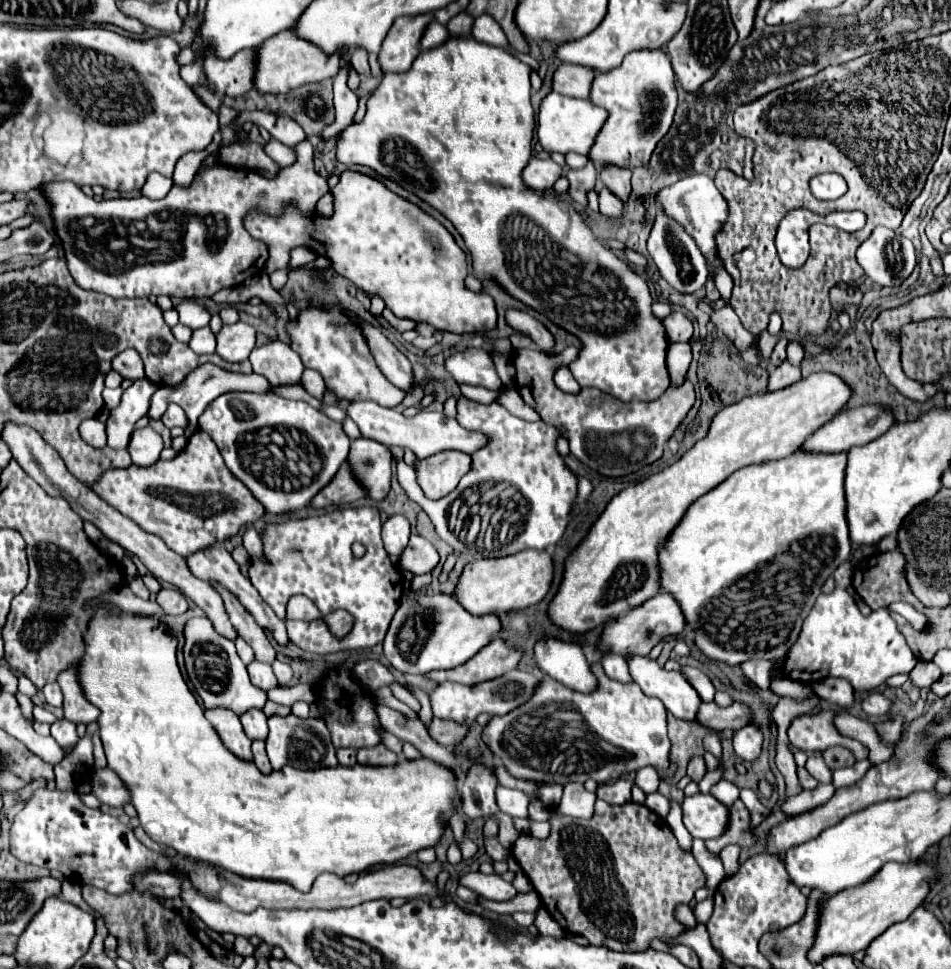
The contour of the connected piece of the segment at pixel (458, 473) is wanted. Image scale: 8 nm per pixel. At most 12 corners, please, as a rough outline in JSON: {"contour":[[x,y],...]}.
{"contour":[[445,450],[415,466],[425,496],[437,500],[457,488],[471,456]]}

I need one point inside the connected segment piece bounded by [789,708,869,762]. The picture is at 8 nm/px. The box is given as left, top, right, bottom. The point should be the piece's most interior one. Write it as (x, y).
(813, 733)

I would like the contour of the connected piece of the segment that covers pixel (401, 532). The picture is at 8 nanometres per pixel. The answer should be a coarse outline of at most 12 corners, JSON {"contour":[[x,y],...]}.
{"contour":[[401,514],[383,522],[383,548],[399,558],[409,542],[409,522]]}

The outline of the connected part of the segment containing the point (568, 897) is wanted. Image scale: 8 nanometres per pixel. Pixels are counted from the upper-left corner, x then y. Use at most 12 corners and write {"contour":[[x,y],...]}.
{"contour":[[647,806],[551,818],[513,856],[571,934],[619,952],[685,930],[707,884]]}

